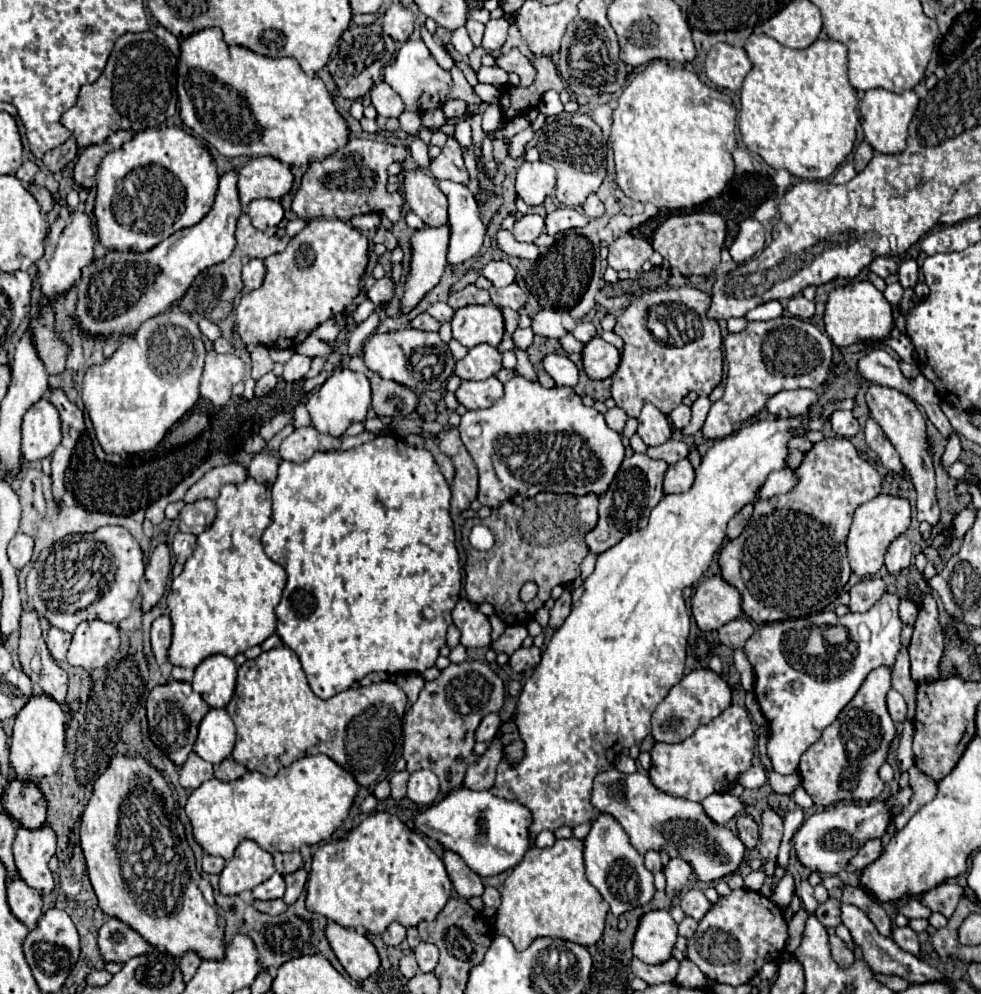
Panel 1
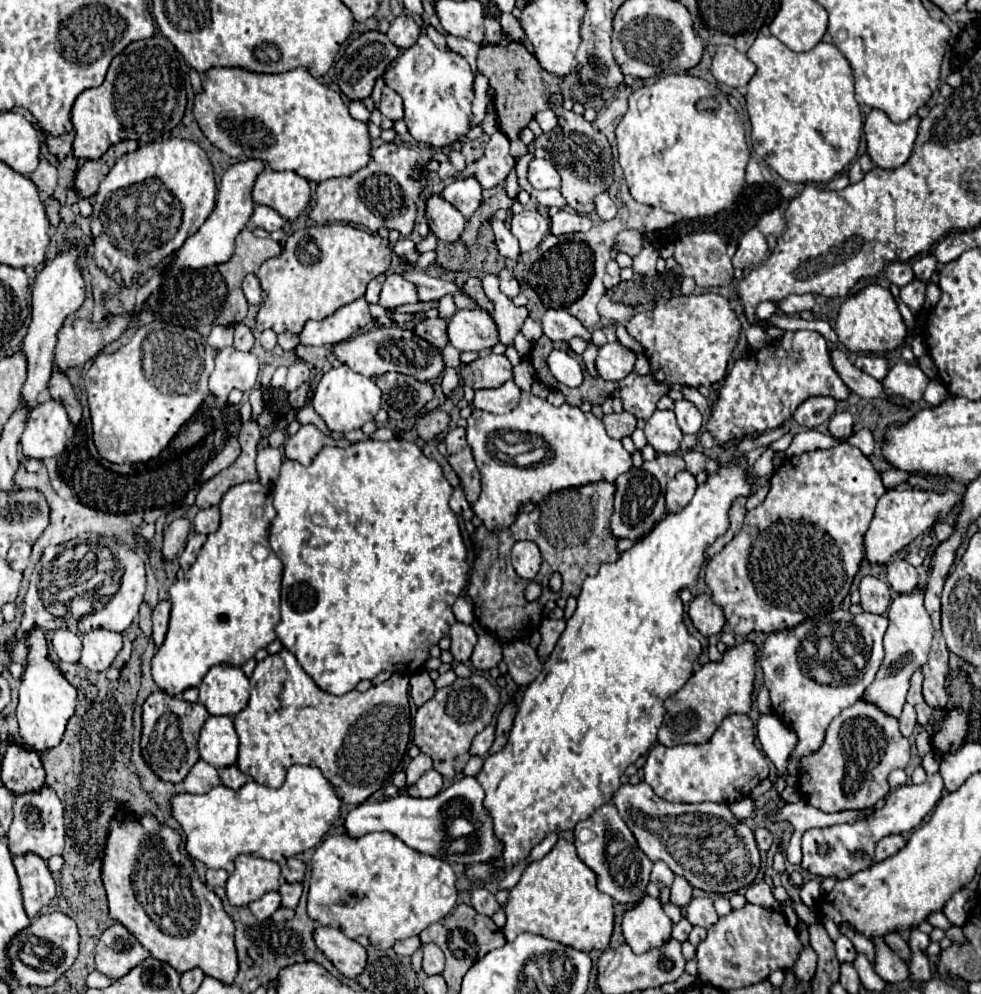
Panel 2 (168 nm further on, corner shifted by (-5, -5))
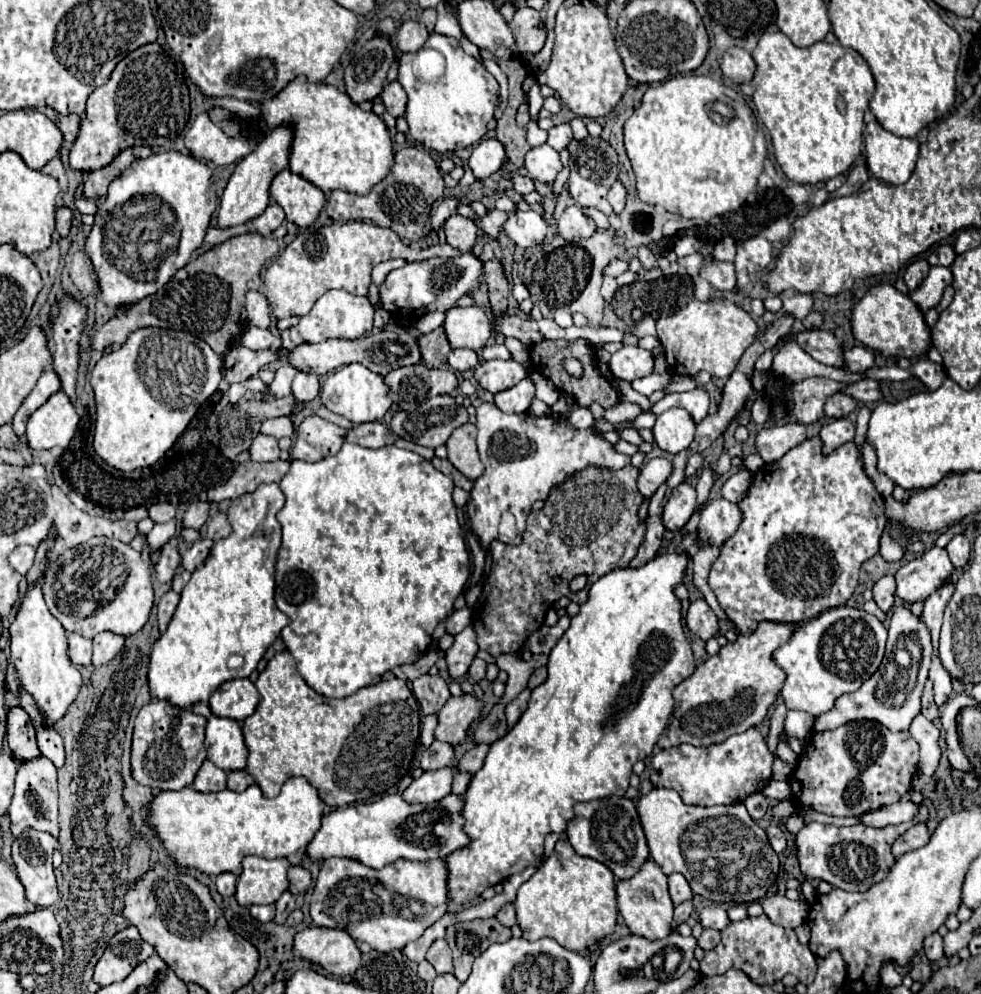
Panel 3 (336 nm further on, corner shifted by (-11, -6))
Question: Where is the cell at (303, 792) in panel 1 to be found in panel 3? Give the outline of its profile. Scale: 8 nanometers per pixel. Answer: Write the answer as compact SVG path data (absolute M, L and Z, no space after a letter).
M303 777L287 779L281 787L281 793L273 799L263 797L259 785L251 785L241 793L219 791L219 793L199 793L193 787L183 787L179 791L161 791L147 803L145 823L155 829L157 837L163 841L165 851L175 859L179 867L193 867L205 875L221 875L225 871L239 875L241 861L247 855L257 855L265 859L287 857L299 849L305 849L307 843L315 837L321 827L321 815L325 813L325 803L319 799L317 791Z

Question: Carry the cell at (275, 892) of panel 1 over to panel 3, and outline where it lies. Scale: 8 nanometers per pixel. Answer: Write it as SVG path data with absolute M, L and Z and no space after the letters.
M253 905L249 911L261 923L267 923L275 917L275 905Z

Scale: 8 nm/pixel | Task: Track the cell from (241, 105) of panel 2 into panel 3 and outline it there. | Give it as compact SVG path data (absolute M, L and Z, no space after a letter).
M297 77L277 97L259 105L265 119L249 123L249 131L267 133L275 125L291 123L295 127L295 139L289 169L315 183L325 195L335 189L367 195L391 171L393 141L385 123L375 113L363 111L337 87L309 83L305 77Z

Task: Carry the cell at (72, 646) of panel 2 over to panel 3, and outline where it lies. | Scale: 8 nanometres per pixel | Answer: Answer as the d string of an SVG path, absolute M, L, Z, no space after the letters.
M67 633L67 639L69 639L69 659L75 665L89 665L91 663L91 641L77 633Z

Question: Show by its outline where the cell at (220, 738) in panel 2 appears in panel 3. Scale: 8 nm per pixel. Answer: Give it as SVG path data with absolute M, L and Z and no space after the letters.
M211 717L207 721L205 749L207 759L225 773L245 769L247 765L247 745L243 739L243 731L233 719Z

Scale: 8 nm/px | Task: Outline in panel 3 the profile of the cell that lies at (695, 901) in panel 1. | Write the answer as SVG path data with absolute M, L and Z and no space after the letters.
M713 905L713 907L705 907L701 911L701 917L699 917L701 925L707 929L707 927L713 927L713 929L725 929L731 921L727 917L727 911L721 907L721 905Z

